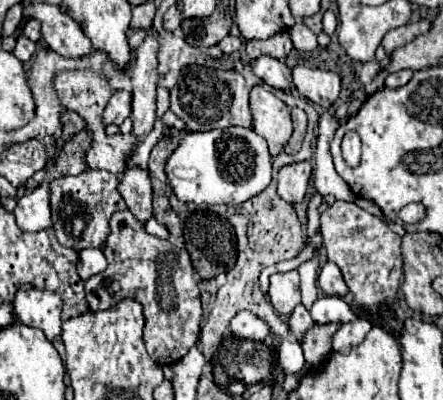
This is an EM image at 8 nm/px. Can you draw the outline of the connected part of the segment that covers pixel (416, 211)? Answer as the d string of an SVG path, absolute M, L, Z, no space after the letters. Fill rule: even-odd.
M411 203L401 209L398 216L405 223L417 223L426 215L425 207L421 203Z

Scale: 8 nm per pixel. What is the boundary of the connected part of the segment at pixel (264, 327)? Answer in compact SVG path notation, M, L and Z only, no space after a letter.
M240 311L232 321L230 321L230 329L236 337L242 339L252 339L252 341L264 341L266 337L274 337L274 333L270 331L268 323L262 321L260 317L256 317L250 311Z

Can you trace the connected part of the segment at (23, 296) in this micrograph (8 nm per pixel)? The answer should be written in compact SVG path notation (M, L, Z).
M36 289L18 291L14 301L14 311L20 323L42 329L50 341L62 333L60 329L62 299L52 291L36 291Z

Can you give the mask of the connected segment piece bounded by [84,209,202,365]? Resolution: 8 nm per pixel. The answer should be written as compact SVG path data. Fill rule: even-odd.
M124 209L110 219L110 235L104 245L104 255L108 259L106 271L84 281L90 309L110 309L110 305L116 305L122 297L142 301L146 309L144 341L150 357L154 357L158 365L174 365L180 361L190 347L198 343L202 321L200 289L188 251L172 241L148 235L144 225Z

